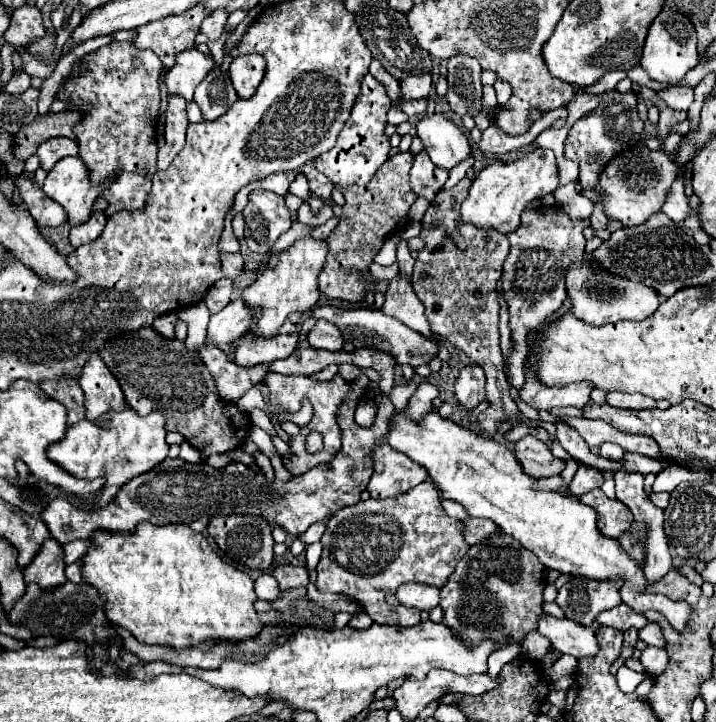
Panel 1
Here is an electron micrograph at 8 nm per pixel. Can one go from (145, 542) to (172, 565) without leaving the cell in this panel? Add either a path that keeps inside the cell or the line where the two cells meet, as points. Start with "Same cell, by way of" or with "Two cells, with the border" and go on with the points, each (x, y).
Same cell, by way of (165, 548)

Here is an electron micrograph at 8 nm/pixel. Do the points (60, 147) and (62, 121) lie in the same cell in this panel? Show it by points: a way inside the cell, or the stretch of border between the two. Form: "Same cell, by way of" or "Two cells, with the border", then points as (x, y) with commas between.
Two cells, with the border (36, 155), (39, 144), (42, 144), (43, 142), (45, 142), (45, 140), (50, 140), (51, 138), (56, 137), (69, 137), (76, 139)

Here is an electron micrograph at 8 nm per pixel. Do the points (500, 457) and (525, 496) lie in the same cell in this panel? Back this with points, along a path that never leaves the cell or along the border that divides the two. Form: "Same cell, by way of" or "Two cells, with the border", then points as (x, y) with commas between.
Same cell, by way of (518, 481)

